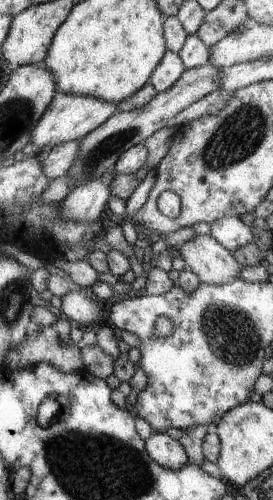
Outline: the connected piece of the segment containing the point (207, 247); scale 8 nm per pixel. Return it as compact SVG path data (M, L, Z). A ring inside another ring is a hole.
M196 235L178 247L176 252L185 263L185 267L205 284L230 283L238 277L241 270L233 254L211 235Z

